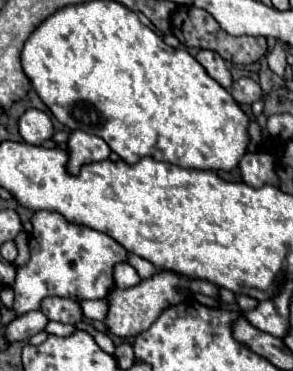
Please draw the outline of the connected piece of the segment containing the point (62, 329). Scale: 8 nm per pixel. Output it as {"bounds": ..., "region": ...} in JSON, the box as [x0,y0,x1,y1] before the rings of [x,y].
{"bounds":[45,322,77,336],"region":[[[49,322],[47,328],[45,328],[49,334],[55,334],[55,336],[71,336],[77,328],[71,326],[71,324],[59,324],[59,322]]]}

